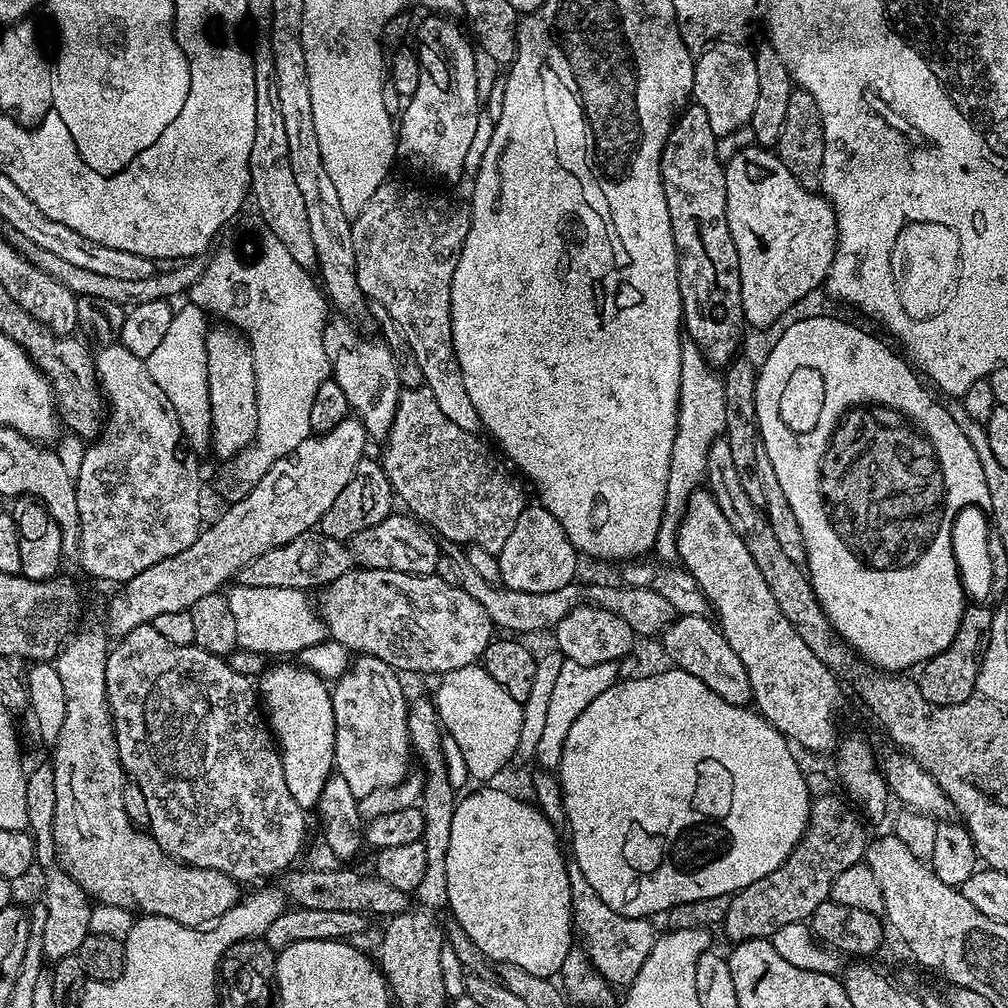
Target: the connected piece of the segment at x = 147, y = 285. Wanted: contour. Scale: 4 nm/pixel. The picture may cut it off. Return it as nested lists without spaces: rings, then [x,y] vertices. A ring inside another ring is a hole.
[[[9,231],[7,237],[20,255],[30,262],[34,262],[34,266],[38,266],[38,270],[46,270],[46,274],[50,274],[50,278],[62,282],[62,286],[66,286],[77,298],[81,296],[106,298],[106,302],[114,302],[126,310],[138,307],[146,302],[171,301],[172,296],[178,295],[179,292],[187,293],[198,277],[204,273],[204,264],[199,259],[192,258],[179,266],[165,267],[168,268],[165,272],[164,269],[158,270],[150,278],[105,278],[103,274],[94,274],[91,270],[81,270],[80,267],[74,266],[71,262],[65,262],[63,258],[49,254],[48,251],[42,250],[42,246],[34,246],[34,242],[30,242],[30,238],[22,238],[22,234]]]

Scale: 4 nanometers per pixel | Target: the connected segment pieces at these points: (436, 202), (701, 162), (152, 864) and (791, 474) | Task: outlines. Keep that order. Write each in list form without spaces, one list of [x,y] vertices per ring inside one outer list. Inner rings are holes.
[[[386,182],[374,190],[374,198],[366,202],[366,206],[352,220],[352,237],[354,238],[354,258],[356,259],[356,273],[358,274],[358,284],[364,291],[365,297],[369,301],[381,304],[388,311],[388,316],[394,323],[400,327],[400,332],[404,335],[404,340],[408,343],[407,350],[410,356],[416,360],[421,372],[424,375],[424,384],[432,391],[434,398],[438,402],[438,407],[442,409],[442,414],[450,418],[456,426],[462,426],[462,430],[467,432],[476,432],[480,428],[480,419],[474,410],[474,402],[470,402],[470,394],[466,394],[466,382],[462,382],[462,370],[458,366],[458,358],[454,350],[452,341],[452,311],[450,310],[450,290],[452,289],[452,279],[454,270],[458,266],[458,258],[462,254],[462,246],[466,246],[466,234],[470,234],[470,222],[472,221],[471,211],[460,204],[455,204],[452,200],[447,200],[444,196],[431,196],[428,192],[423,192],[420,188],[411,188],[408,184],[392,184]]]
[[[689,103],[679,113],[666,138],[660,155],[660,173],[678,258],[678,286],[684,307],[683,331],[687,339],[698,346],[709,364],[727,366],[741,351],[740,339],[746,333],[746,325],[742,310],[742,282],[738,274],[738,250],[734,250],[734,238],[730,238],[730,226],[726,222],[726,178],[724,164],[715,153],[716,139],[714,130],[710,130],[710,117],[706,115],[706,110],[702,110],[698,103]]]
[[[76,634],[61,647],[54,665],[66,692],[66,718],[54,743],[56,753],[50,756],[55,781],[54,846],[66,874],[74,878],[93,901],[120,906],[133,914],[170,918],[187,928],[204,928],[216,923],[242,898],[242,888],[226,874],[190,868],[166,855],[147,831],[133,824],[126,814],[124,785],[126,773],[120,765],[116,731],[106,694],[106,662],[109,641],[100,636]]]
[[[808,316],[805,320],[796,320],[777,338],[764,365],[759,365],[756,374],[756,409],[761,445],[770,458],[770,466],[774,466],[774,474],[778,474],[778,486],[782,486],[782,494],[786,494],[786,502],[790,502],[790,510],[794,510],[794,518],[798,518],[798,526],[802,530],[808,555],[806,571],[816,601],[830,618],[836,633],[851,646],[857,657],[863,658],[874,668],[900,674],[908,670],[904,668],[923,666],[930,658],[946,650],[950,642],[954,642],[954,634],[958,634],[962,626],[963,620],[960,619],[966,616],[966,597],[951,549],[951,524],[964,507],[987,506],[990,495],[982,465],[969,439],[962,434],[945,405],[924,389],[925,381],[918,375],[917,369],[893,348],[887,348],[878,337],[844,320],[835,320],[832,316]]]

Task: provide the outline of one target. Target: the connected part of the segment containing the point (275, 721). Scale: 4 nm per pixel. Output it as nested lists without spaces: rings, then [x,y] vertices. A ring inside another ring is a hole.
[[[295,663],[274,666],[272,664],[259,677],[258,692],[266,709],[266,720],[270,725],[270,731],[278,741],[282,770],[286,774],[286,787],[290,789],[290,795],[294,798],[294,802],[298,802],[300,808],[315,809],[318,798],[322,798],[324,783],[328,781],[329,776],[333,775],[336,766],[336,723],[329,685],[324,678],[316,676],[312,671]]]

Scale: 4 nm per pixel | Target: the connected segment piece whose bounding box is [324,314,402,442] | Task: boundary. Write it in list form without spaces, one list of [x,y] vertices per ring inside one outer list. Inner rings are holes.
[[[336,314],[329,319],[328,324],[324,327],[324,345],[330,361],[330,376],[331,379],[338,382],[338,386],[342,386],[342,394],[346,394],[349,409],[354,413],[355,419],[361,420],[364,424],[369,437],[373,441],[384,442],[388,439],[388,432],[396,417],[402,391],[397,370],[398,360],[397,357],[392,357],[392,352],[386,345],[379,344],[376,340],[367,340],[352,324],[355,323],[351,319]]]

